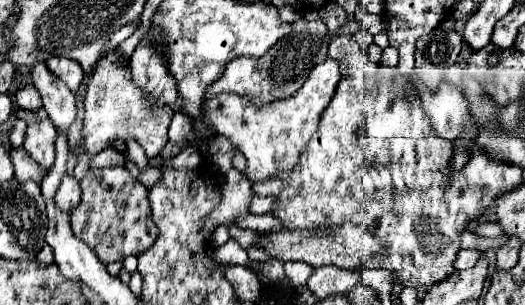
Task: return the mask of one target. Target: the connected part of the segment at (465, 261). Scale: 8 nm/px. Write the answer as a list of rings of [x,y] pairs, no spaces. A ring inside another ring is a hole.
[[[460,250],[456,256],[456,262],[454,262],[454,270],[460,272],[466,268],[472,268],[476,264],[476,260],[480,258],[480,254],[482,252],[478,252],[478,250]]]

